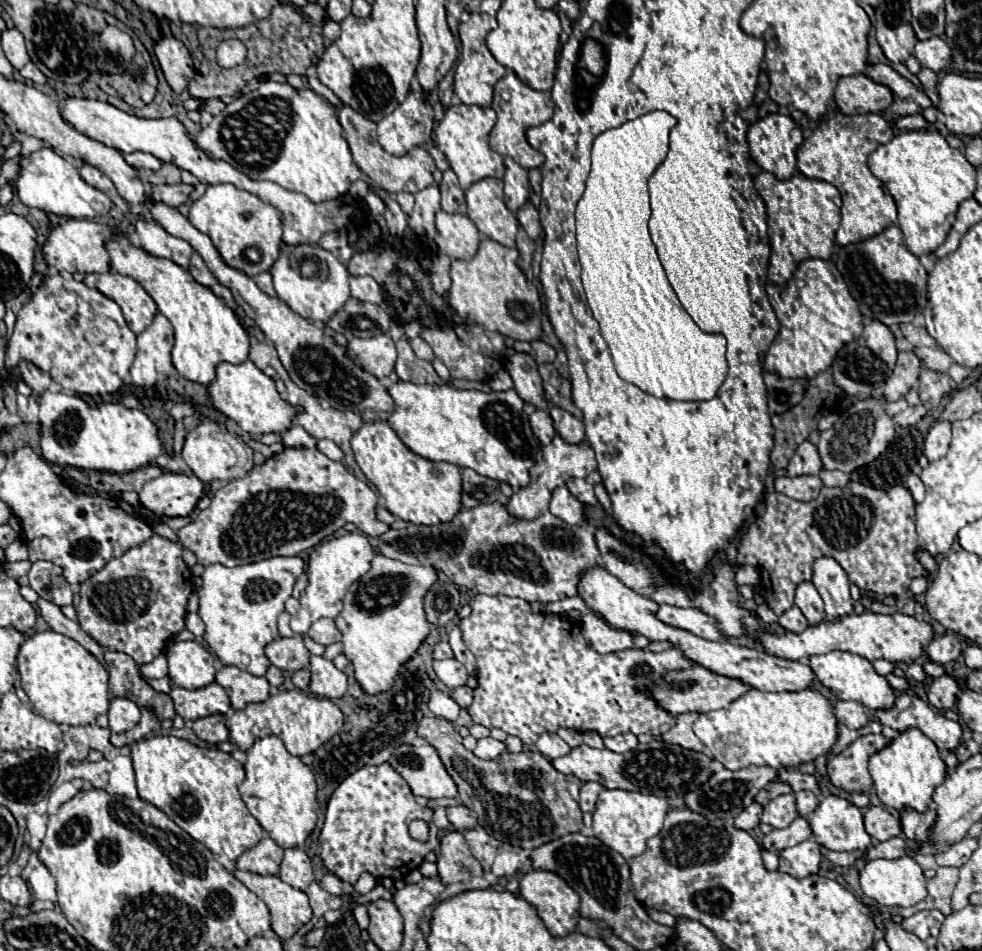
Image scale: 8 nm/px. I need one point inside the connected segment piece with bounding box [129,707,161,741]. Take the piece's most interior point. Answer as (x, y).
(148, 723)

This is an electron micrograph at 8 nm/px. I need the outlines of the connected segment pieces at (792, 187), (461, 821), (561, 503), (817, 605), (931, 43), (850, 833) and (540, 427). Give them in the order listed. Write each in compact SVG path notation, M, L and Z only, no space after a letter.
M763 171L755 177L755 189L767 205L767 225L771 239L771 261L769 261L769 281L783 285L791 279L795 267L811 257L829 259L835 247L835 231L839 227L841 197L839 191L821 179L809 179L801 173L791 179L779 181L775 175Z
M465 805L449 807L449 809L447 809L447 817L449 817L451 825L455 825L455 829L457 829L457 831L477 827L477 815L475 815L475 811L467 809Z
M557 487L549 501L549 511L569 525L585 525L583 505L567 491L567 487Z
M801 583L795 591L795 605L801 609L801 613L807 617L809 625L819 625L825 619L823 611L823 599L817 593L813 583Z
M931 37L927 41L917 41L915 53L921 67L933 69L935 73L947 69L951 65L951 49L941 37Z
M829 795L819 803L819 807L811 815L809 825L813 829L815 841L831 851L855 851L855 849L867 849L871 845L871 837L867 835L867 831L863 827L861 809L857 809L853 803L849 803L847 799L841 799L837 795Z
M537 409L529 419L531 419L531 427L533 427L533 433L537 435L537 439L539 439L543 445L549 445L551 439L555 437L553 419L551 419L551 415L549 415L549 409Z

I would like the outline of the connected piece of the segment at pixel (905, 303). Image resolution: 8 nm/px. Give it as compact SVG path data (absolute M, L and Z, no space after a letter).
M895 225L871 239L839 247L835 265L841 271L853 299L859 303L861 313L869 319L877 319L885 325L911 323L913 317L927 305L927 271L905 247L903 233Z

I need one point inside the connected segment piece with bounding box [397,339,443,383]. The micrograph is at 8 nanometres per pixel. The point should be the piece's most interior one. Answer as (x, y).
(409, 367)

